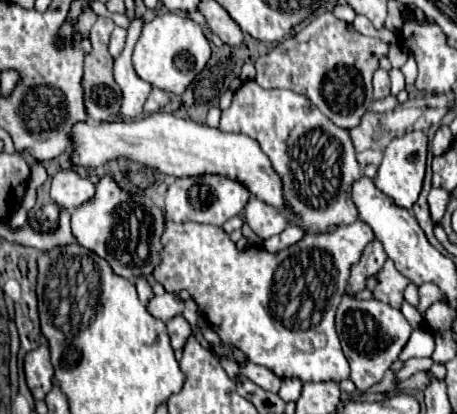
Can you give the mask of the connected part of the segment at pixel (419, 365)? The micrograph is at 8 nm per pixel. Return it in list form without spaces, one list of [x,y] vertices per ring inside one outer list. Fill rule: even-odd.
[[[412,358],[412,360],[408,360],[408,362],[404,364],[402,370],[398,370],[398,372],[394,374],[394,382],[398,384],[398,382],[410,378],[410,376],[416,374],[416,372],[426,372],[426,368],[430,368],[430,366],[432,366],[432,360],[430,360],[430,358]]]

